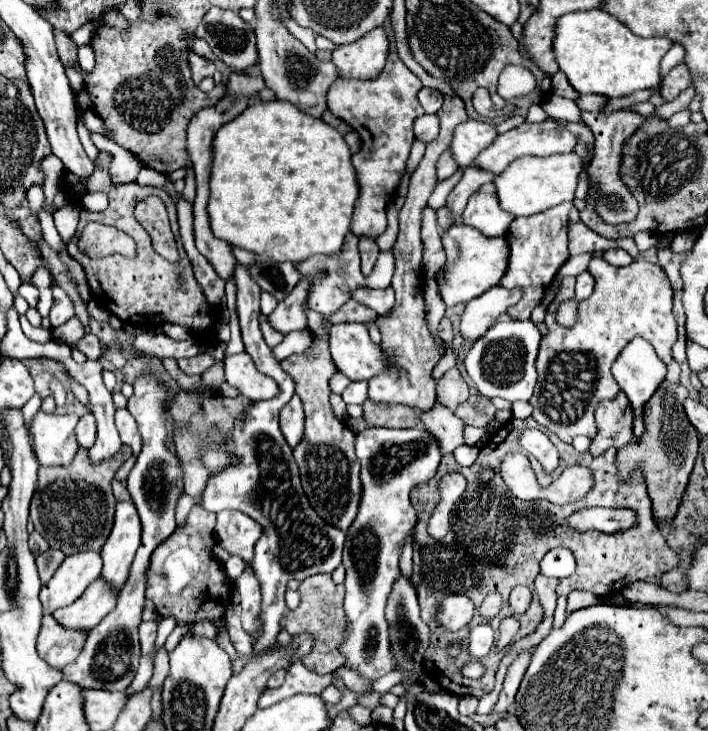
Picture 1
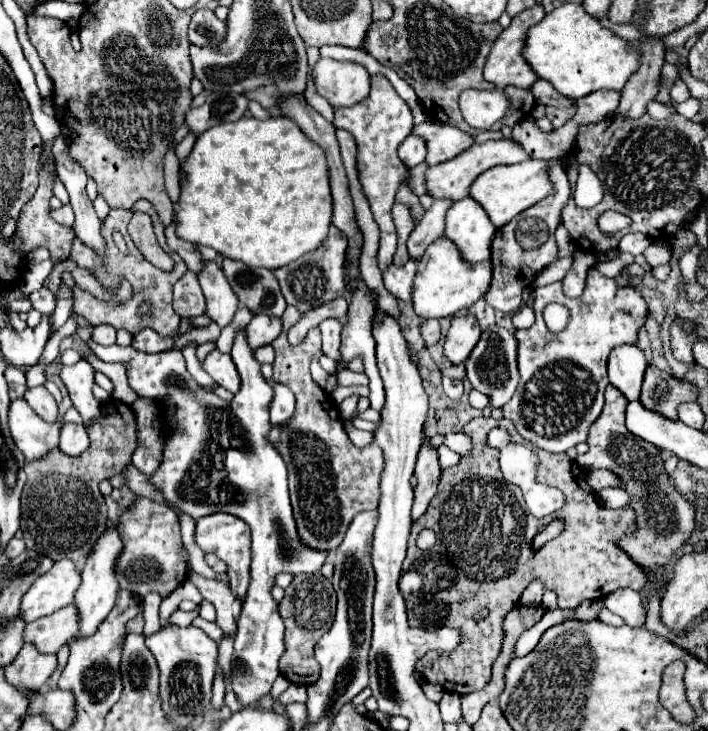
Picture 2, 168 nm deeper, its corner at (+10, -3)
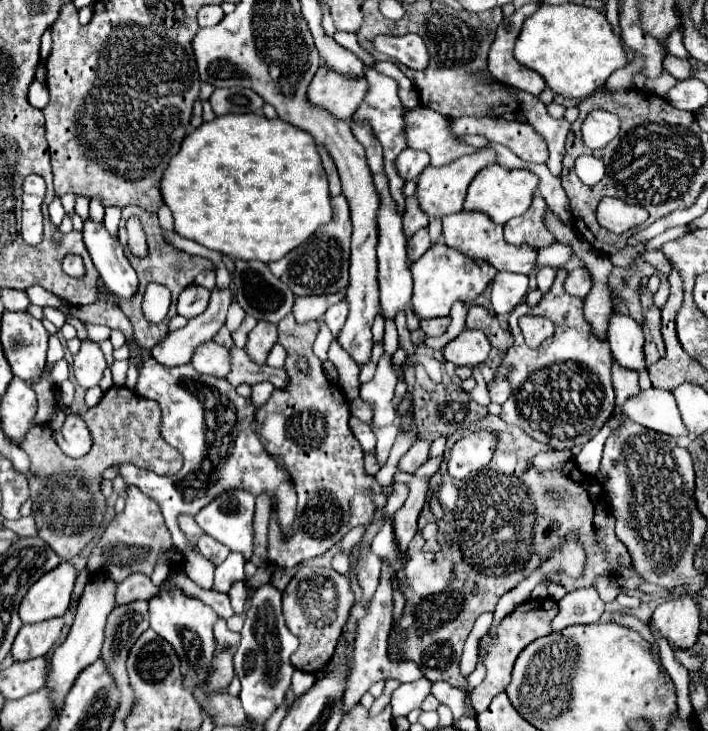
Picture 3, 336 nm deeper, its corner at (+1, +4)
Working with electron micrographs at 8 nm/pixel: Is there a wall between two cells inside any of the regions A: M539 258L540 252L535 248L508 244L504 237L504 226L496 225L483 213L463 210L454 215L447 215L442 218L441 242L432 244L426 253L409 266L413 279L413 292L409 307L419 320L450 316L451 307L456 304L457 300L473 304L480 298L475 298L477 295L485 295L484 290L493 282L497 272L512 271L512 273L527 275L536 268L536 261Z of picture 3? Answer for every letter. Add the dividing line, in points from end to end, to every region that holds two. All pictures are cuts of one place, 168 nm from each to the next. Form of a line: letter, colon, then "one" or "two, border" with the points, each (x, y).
A: two, border (441, 241), (466, 256), (478, 261), (488, 262), (498, 271)

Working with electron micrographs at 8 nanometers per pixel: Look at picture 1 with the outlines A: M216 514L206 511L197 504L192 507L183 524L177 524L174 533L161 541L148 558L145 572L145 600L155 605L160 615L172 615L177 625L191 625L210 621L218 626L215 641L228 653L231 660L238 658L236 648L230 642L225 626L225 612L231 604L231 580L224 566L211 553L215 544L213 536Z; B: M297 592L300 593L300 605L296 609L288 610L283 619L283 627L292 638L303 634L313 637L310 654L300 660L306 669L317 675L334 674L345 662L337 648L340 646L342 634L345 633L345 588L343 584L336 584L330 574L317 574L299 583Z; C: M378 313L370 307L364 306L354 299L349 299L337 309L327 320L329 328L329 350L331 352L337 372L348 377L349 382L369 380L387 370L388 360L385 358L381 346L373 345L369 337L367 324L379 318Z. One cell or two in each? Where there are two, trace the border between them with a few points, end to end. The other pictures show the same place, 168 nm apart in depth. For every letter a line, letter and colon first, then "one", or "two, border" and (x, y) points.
A: one
B: one
C: two, border (366, 324), (349, 321), (338, 322), (328, 326)

